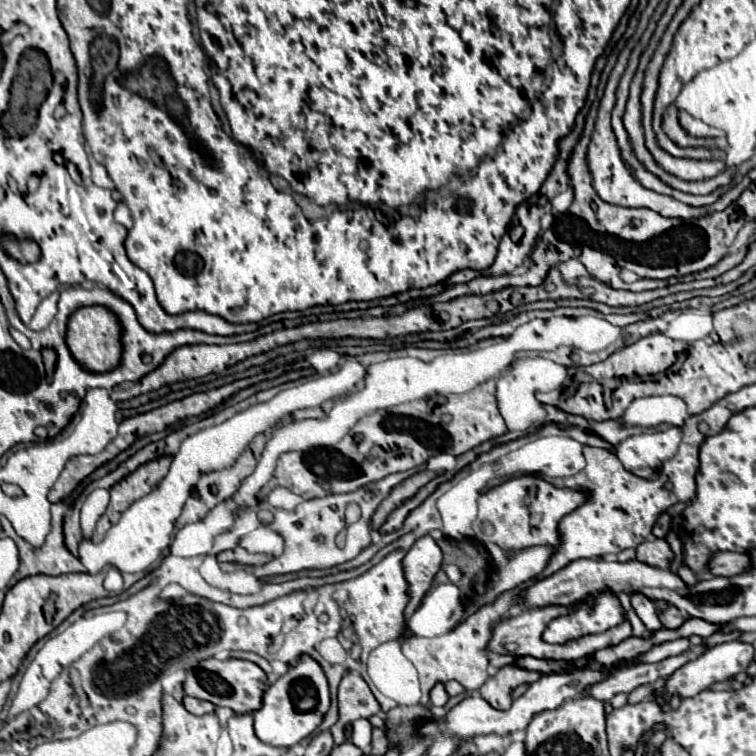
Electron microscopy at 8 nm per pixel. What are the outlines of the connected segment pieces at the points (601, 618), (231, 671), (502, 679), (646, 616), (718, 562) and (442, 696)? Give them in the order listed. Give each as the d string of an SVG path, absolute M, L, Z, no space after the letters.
M600 593L578 603L576 613L558 617L548 623L544 631L544 641L548 643L566 643L584 633L600 633L624 621L624 609L612 593Z
M202 659L196 663L194 669L186 671L186 681L184 681L184 693L196 699L204 699L214 703L216 707L230 707L234 713L250 713L256 711L262 705L262 693L266 689L266 673L242 659Z
M506 665L500 667L482 687L480 695L494 707L494 709L510 709L512 705L512 691L522 685L522 683L532 683L534 681L534 671L516 667L516 665Z
M634 593L630 599L632 599L632 609L636 611L636 615L640 617L640 621L644 623L644 627L648 631L656 631L656 629L662 627L662 623L658 621L656 607L654 607L654 603L648 597L644 597L640 593Z
M714 553L714 557L710 557L710 565L708 571L712 575L722 575L722 577L730 577L730 575L738 575L742 571L746 571L750 565L748 555L746 553Z
M437 683L430 691L430 702L434 706L444 706L449 699L443 683Z

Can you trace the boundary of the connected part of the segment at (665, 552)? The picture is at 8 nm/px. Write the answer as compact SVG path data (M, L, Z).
M666 539L644 541L642 545L636 547L636 551L638 551L636 559L646 563L646 565L652 565L652 567L658 567L658 569L670 569L672 567L674 553L672 553Z

